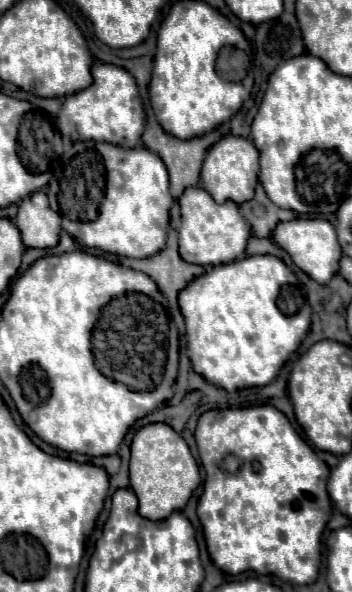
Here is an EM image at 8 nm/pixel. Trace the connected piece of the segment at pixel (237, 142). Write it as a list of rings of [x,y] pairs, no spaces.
[[[224,136],[220,138],[206,154],[204,166],[202,166],[202,186],[212,194],[216,202],[234,200],[236,204],[242,204],[254,196],[254,186],[258,180],[258,152],[254,144],[248,138],[242,136]]]

